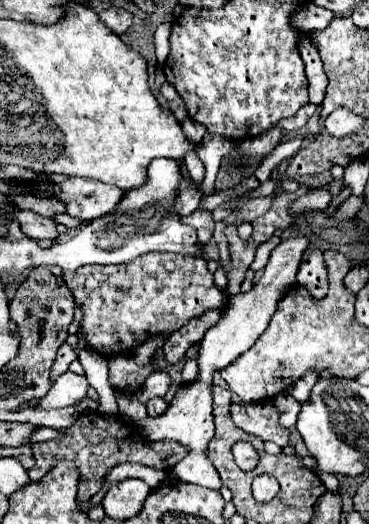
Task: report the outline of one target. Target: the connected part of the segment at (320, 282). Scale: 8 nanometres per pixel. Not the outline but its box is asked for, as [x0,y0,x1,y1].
[297,251,327,299]

